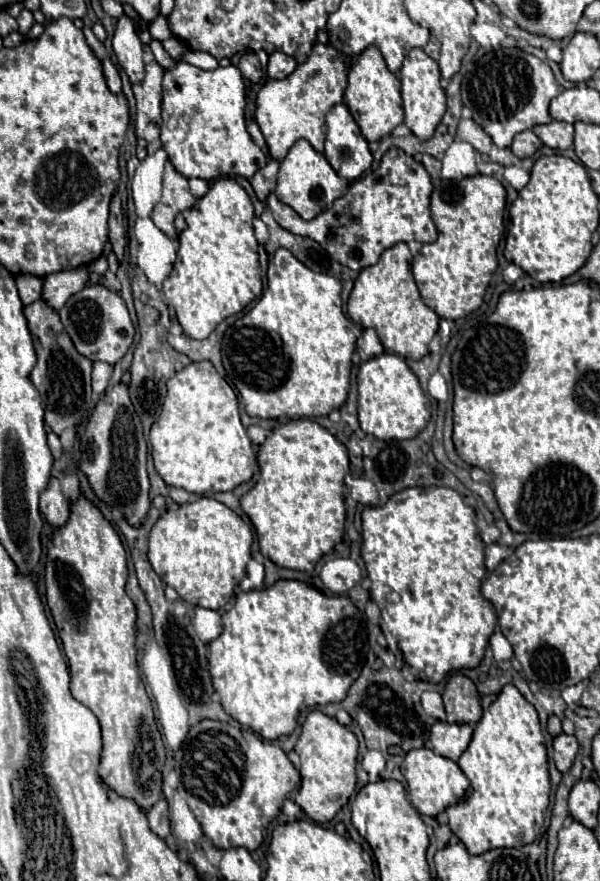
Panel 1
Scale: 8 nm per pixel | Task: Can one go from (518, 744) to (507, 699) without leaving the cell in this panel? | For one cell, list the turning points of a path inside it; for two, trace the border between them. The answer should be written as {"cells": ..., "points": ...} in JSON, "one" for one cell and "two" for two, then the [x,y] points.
{"cells":"one","points":[[512,728]]}

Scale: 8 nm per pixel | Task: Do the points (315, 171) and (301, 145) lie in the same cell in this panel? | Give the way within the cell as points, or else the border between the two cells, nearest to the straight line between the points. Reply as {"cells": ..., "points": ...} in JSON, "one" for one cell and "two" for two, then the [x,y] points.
{"cells":"one","points":[[305,172]]}

